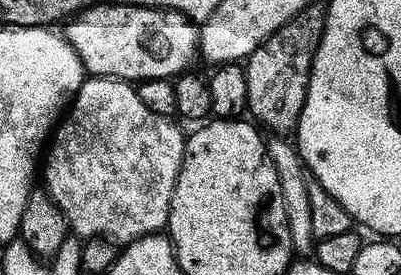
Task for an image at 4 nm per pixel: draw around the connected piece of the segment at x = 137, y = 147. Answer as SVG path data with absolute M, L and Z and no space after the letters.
M89 77L81 84L67 112L60 118L59 124L54 128L51 140L43 153L43 173L45 169L43 188L49 194L49 198L57 204L59 211L63 211L70 230L78 238L102 237L103 240L111 241L117 247L124 247L130 245L132 241L137 241L140 237L146 237L152 233L161 233L168 226L171 199L175 191L175 183L179 179L179 171L185 154L186 134L184 132L181 133L180 127L182 128L173 117L155 115L155 111L150 111L139 100L136 88L128 81L118 81L115 77Z

